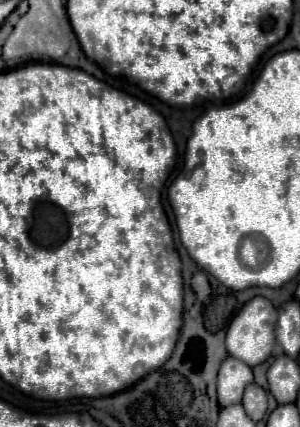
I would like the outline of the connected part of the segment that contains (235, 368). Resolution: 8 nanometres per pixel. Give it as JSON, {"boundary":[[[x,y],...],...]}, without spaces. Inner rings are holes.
{"boundary":[[[226,357],[218,371],[218,403],[232,405],[242,401],[244,387],[254,381],[252,369],[234,357]]]}

